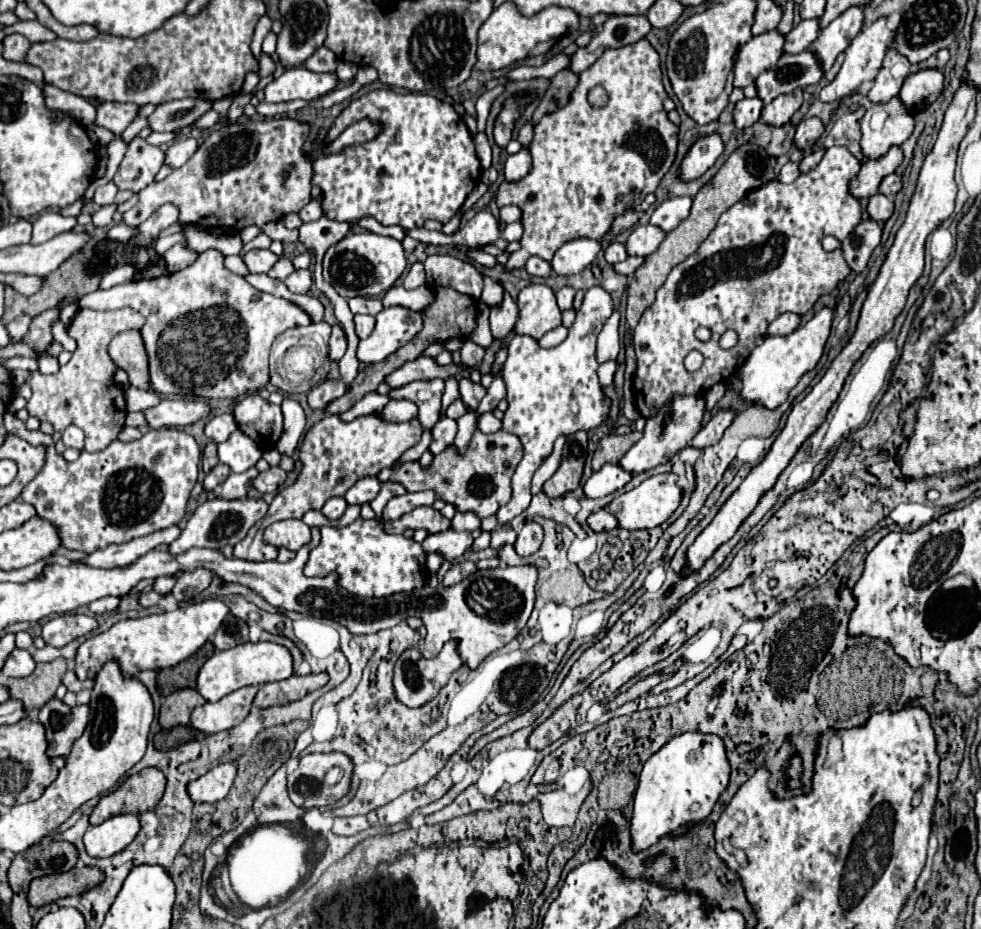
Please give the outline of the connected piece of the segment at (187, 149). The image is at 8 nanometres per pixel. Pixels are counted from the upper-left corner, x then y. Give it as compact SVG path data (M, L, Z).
M182 137L178 141L174 141L170 147L168 147L168 153L166 153L166 165L170 167L182 167L198 149L198 141L192 139L192 137Z

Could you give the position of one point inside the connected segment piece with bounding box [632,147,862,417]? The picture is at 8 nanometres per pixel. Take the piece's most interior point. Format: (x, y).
(765, 257)

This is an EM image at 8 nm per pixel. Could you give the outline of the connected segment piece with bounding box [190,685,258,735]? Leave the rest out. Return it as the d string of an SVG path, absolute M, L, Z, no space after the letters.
M250 685L250 687L242 687L234 693L228 693L226 697L222 697L216 703L208 701L192 711L190 725L208 735L232 729L246 719L256 693L258 693L258 687Z

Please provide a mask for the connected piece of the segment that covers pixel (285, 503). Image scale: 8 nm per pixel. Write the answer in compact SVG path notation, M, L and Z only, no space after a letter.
M378 413L362 415L352 421L342 421L338 415L328 415L312 429L304 433L304 439L298 447L298 457L302 469L296 481L290 487L284 487L276 493L274 501L270 503L268 513L262 521L258 521L244 541L234 547L234 557L246 561L272 561L276 559L276 547L268 545L262 535L268 525L282 519L302 519L308 511L320 511L322 505L336 495L344 495L356 481L378 475L382 469L392 467L396 459L402 457L404 451L414 447L422 437L422 425L414 417L410 421L392 423L382 419Z

